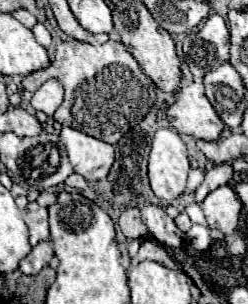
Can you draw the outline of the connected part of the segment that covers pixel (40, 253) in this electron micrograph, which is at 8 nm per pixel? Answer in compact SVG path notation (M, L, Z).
M43 240L37 246L33 246L33 250L21 260L19 270L23 274L39 274L41 268L47 266L51 258L53 258L53 242L51 240Z

